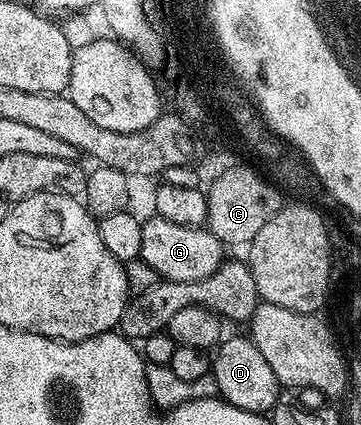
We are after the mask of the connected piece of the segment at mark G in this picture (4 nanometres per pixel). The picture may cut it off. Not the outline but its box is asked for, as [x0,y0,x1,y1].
[139,216,225,282]

